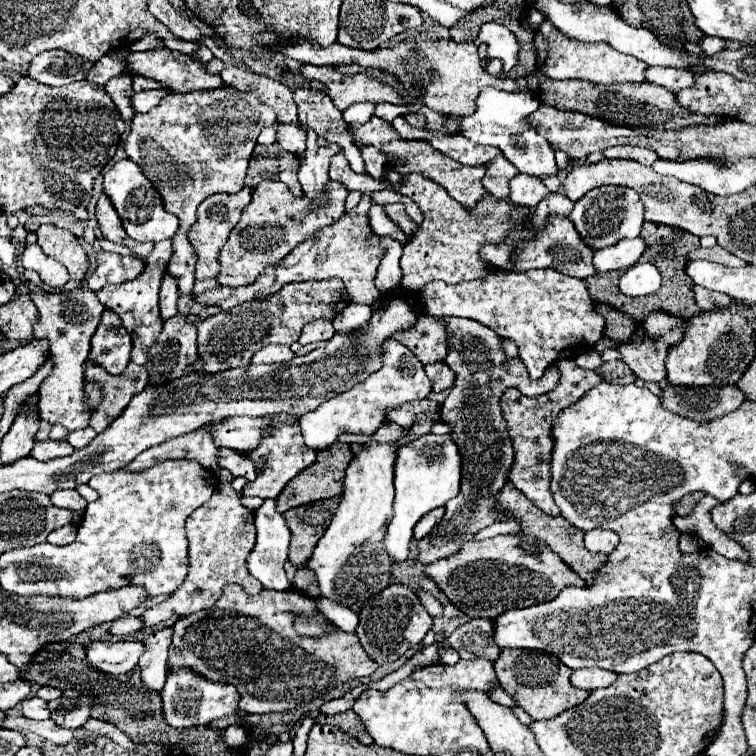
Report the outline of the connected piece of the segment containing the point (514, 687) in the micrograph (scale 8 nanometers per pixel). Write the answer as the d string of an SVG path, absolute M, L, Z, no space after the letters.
M502 650L498 660L494 662L496 676L502 688L518 702L524 712L528 712L534 720L548 720L558 716L560 712L584 702L588 698L588 690L576 690L570 684L572 670L564 666L558 658L538 650Z

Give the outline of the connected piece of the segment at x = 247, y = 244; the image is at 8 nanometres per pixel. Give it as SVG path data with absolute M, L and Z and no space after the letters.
M276 180L260 182L252 190L252 202L244 208L242 218L230 232L228 242L220 248L220 272L216 276L216 282L222 286L248 286L250 282L254 282L266 266L280 262L310 234L334 224L344 214L346 194L348 190L342 184L330 182L330 206L326 210L312 210L306 214L306 210L310 208L310 198L294 198L288 186Z

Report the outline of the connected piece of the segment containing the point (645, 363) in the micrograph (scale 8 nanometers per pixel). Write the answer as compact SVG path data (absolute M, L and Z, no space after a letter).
M654 312L654 314L648 314L646 316L646 322L640 322L638 328L636 328L636 334L624 342L618 350L622 352L622 358L624 362L630 366L630 370L646 380L646 382L662 382L666 378L666 366L664 366L664 360L666 360L666 354L668 354L668 348L674 346L676 342L680 342L682 334L684 334L684 328L686 328L686 322L680 320L680 318L670 318L670 314L662 314L662 312Z

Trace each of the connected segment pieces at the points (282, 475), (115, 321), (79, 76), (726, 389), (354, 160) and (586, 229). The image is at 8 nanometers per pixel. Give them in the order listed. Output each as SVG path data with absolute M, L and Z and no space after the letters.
M280 418L272 420L272 426L266 428L264 434L262 434L262 442L254 450L246 452L246 456L254 462L258 474L256 474L254 482L244 484L242 494L244 496L258 496L258 498L264 498L264 500L266 498L276 500L278 494L284 490L284 486L296 474L300 474L304 468L308 468L316 462L316 450L312 450L304 444L304 438L302 438L302 432L300 432L300 422L298 420L286 422L286 420L280 420Z
M106 310L92 338L92 348L88 358L114 376L124 372L126 364L130 362L130 350L132 350L130 334L122 330L120 318L112 310Z
M48 50L30 62L26 76L46 86L64 86L76 80L84 80L92 64L94 62L82 56L66 54L64 50Z
M664 380L660 402L682 418L710 422L738 410L746 402L746 394L736 386L674 386Z
M294 90L294 100L298 104L298 120L302 126L314 130L318 136L334 142L342 148L354 172L366 172L364 162L360 158L360 150L354 144L352 134L348 132L348 124L342 118L342 112L332 104L326 92L316 90Z
M600 186L590 192L586 192L572 208L570 212L570 222L578 230L580 238L592 248L592 250L602 250L608 248L622 238L636 238L642 230L644 222L644 206L638 198L638 194L630 188L624 186Z

